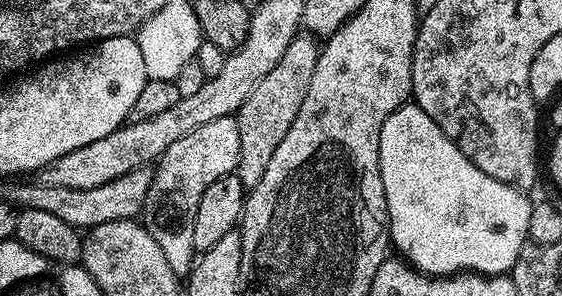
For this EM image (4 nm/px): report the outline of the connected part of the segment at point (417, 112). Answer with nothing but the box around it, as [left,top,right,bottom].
[380,102,533,277]

